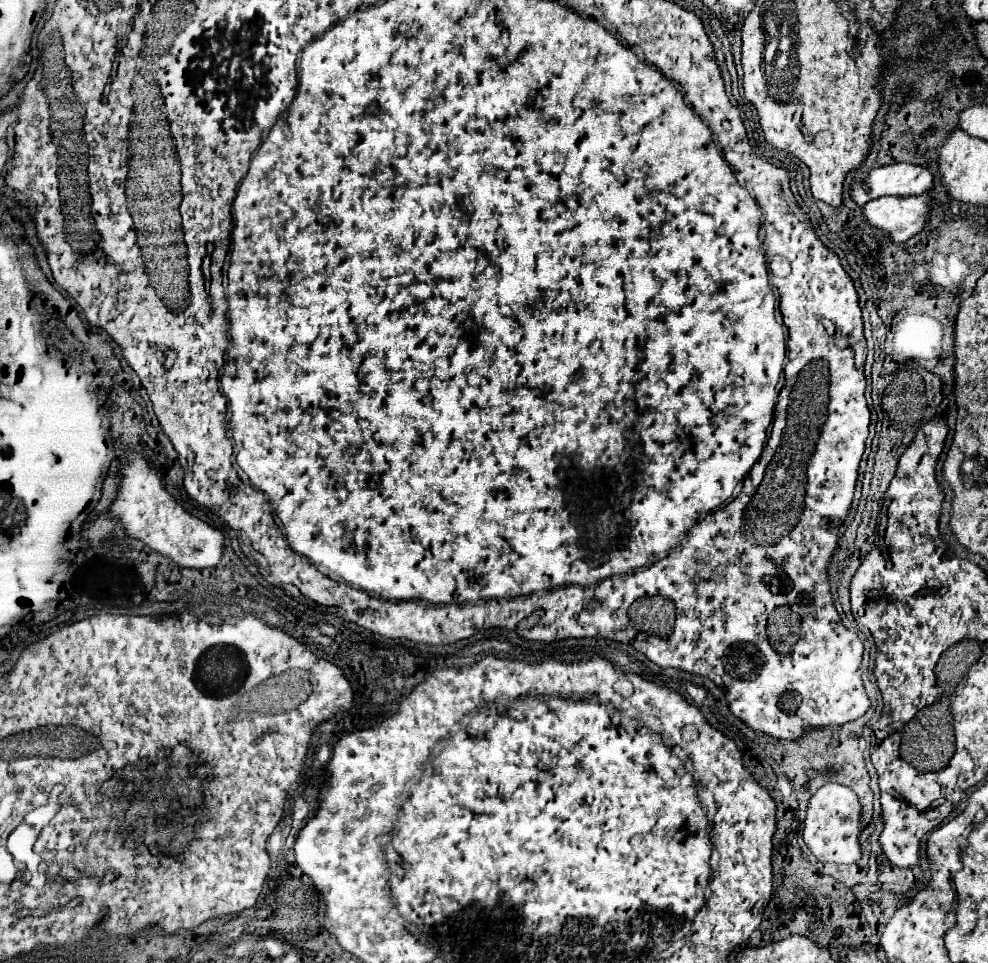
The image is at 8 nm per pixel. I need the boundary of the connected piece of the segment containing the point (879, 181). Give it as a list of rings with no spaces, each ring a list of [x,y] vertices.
[[[894,163],[870,169],[868,175],[854,179],[850,187],[850,197],[860,207],[872,199],[894,195],[910,197],[922,195],[932,187],[932,175],[928,169],[912,163]]]

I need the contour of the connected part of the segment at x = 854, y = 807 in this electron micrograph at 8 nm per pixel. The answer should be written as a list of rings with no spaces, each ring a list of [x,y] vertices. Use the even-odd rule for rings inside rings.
[[[832,783],[820,787],[810,799],[804,821],[804,843],[808,849],[824,863],[856,863],[862,857],[858,845],[860,809],[858,797],[848,787]]]

